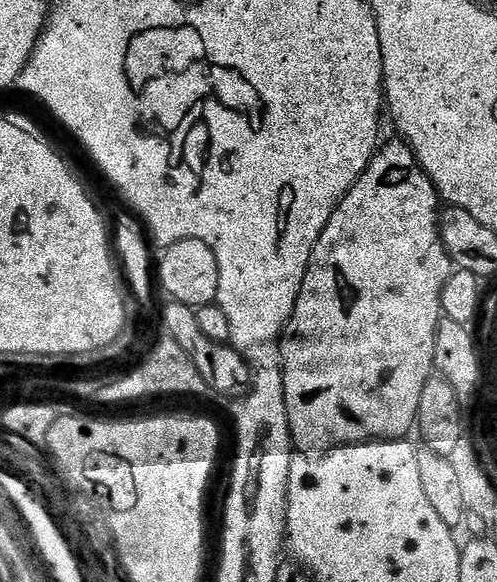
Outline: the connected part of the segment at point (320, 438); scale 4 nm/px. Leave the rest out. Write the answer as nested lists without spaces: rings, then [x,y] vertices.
[[[405,141],[390,142],[381,147],[375,153],[374,159],[368,164],[368,168],[360,176],[360,180],[356,180],[356,184],[344,196],[344,200],[336,208],[336,212],[332,212],[332,216],[328,220],[328,224],[324,228],[324,232],[320,236],[320,240],[316,240],[314,251],[310,257],[308,268],[304,271],[304,284],[300,288],[300,296],[296,300],[296,308],[290,317],[290,323],[286,325],[286,330],[282,334],[282,375],[284,376],[284,400],[286,401],[286,411],[288,412],[288,424],[290,425],[290,439],[294,441],[295,447],[299,451],[305,452],[310,456],[321,456],[328,450],[335,450],[337,446],[355,446],[361,442],[377,442],[379,440],[402,440],[407,437],[406,434],[411,429],[415,429],[418,420],[418,409],[420,408],[420,392],[424,392],[424,384],[428,384],[428,380],[435,373],[434,353],[436,352],[436,336],[438,335],[438,326],[444,321],[444,315],[441,304],[441,294],[444,292],[446,281],[449,280],[452,273],[452,263],[448,252],[442,243],[442,237],[438,231],[438,220],[440,217],[440,195],[432,181],[422,170],[418,164],[418,158],[413,150],[406,145]]]

